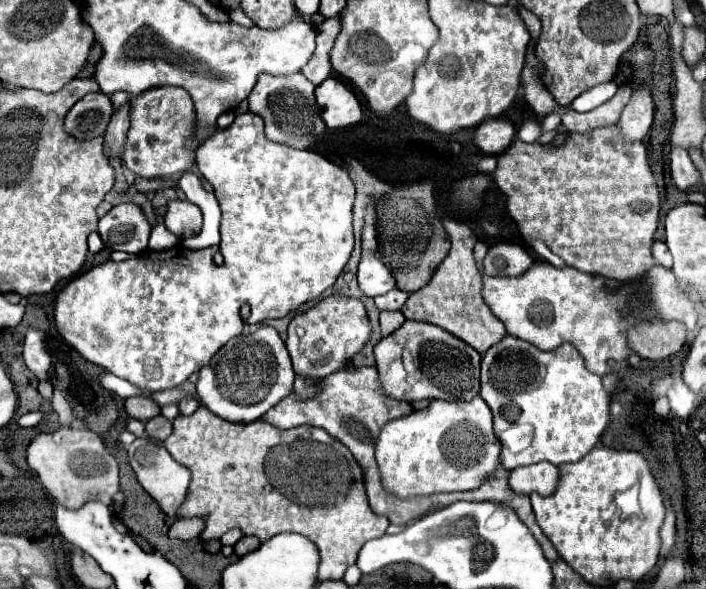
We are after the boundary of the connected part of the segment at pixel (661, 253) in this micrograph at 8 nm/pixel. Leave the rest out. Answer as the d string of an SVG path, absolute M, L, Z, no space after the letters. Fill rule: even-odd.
M655 241L653 243L653 257L655 257L655 261L659 263L659 265L663 265L663 267L671 267L671 257L669 257L669 249L667 249L667 245L663 243L663 241Z

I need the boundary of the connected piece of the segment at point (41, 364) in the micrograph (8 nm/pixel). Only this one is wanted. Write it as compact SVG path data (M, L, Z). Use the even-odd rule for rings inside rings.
M30 329L23 341L23 359L25 365L37 375L37 379L47 379L47 371L51 367L51 355L46 349L46 333L38 329Z

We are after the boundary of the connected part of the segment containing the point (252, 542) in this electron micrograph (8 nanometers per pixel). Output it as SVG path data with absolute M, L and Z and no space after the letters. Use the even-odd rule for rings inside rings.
M241 537L241 539L237 541L237 545L233 547L234 553L239 557L243 557L243 555L255 551L259 545L261 545L261 541L259 541L257 537Z

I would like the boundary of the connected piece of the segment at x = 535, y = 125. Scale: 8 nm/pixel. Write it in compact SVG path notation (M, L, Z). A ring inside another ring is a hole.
M537 117L537 119L527 119L527 121L521 125L521 129L517 131L517 137L519 137L521 141L525 141L525 143L535 143L539 135L541 135L541 117Z

